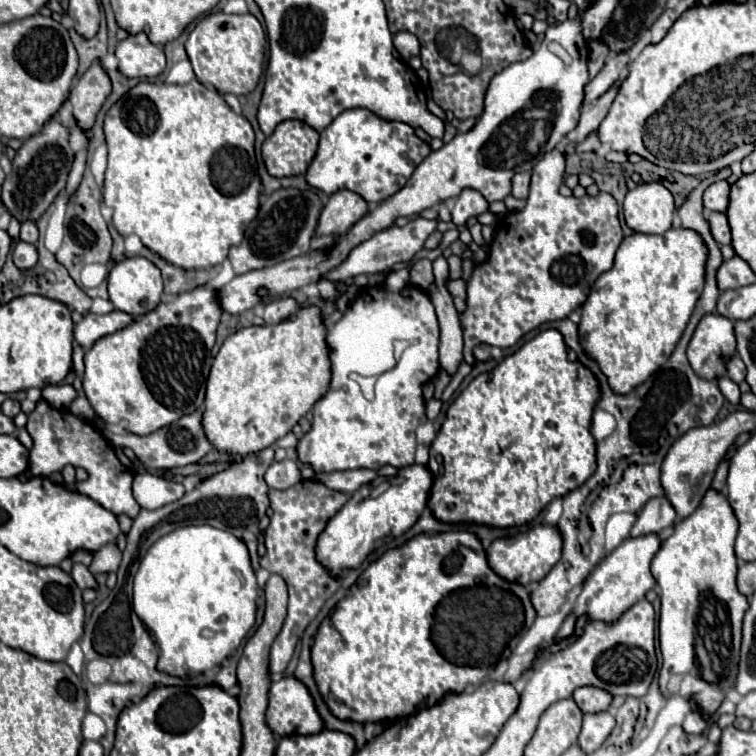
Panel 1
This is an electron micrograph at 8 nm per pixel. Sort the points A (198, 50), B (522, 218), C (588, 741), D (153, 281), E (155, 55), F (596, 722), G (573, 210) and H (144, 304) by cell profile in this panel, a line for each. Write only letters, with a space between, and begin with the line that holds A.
A
B G
C F
D H
E

